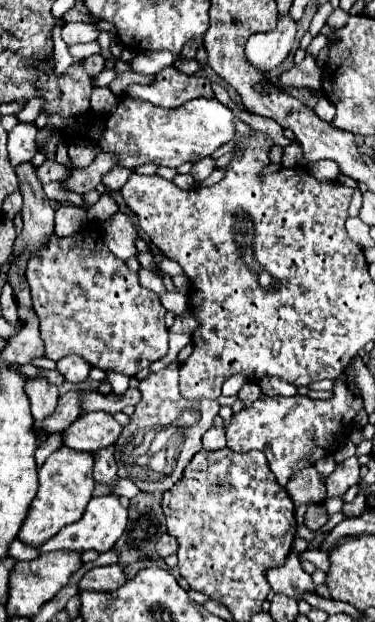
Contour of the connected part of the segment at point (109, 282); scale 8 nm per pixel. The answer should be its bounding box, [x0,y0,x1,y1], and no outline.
[25,228,169,376]

